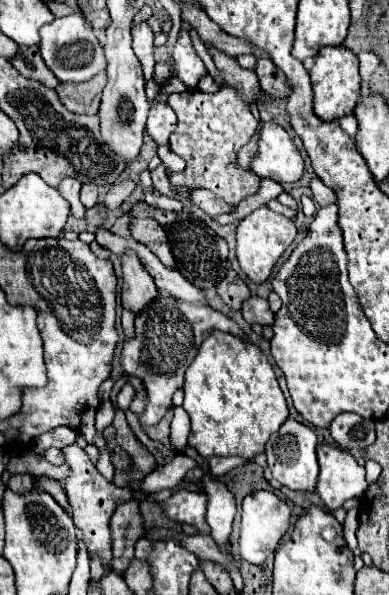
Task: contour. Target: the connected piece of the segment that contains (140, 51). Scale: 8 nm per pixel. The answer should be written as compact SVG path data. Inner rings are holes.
M137 23L131 29L133 35L133 51L137 55L137 59L141 61L143 73L145 73L145 81L153 77L153 67L155 67L155 59L153 59L153 31L147 23Z

